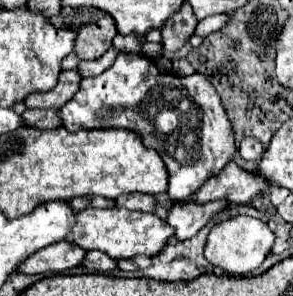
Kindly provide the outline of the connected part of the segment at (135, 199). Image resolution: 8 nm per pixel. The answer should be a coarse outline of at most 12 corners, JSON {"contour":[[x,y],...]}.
{"contour":[[123,194],[119,208],[155,212],[157,198],[149,194]]}

